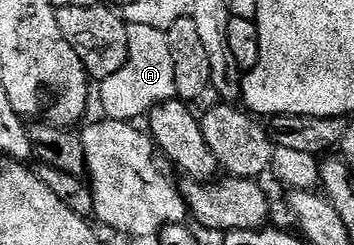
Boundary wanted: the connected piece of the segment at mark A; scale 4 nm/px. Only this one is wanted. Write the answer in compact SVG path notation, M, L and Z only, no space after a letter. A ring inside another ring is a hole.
M128 24L127 61L119 73L100 80L104 118L141 121L161 103L177 98L175 61L171 61L169 36L150 26ZM141 119L141 120L137 120Z

